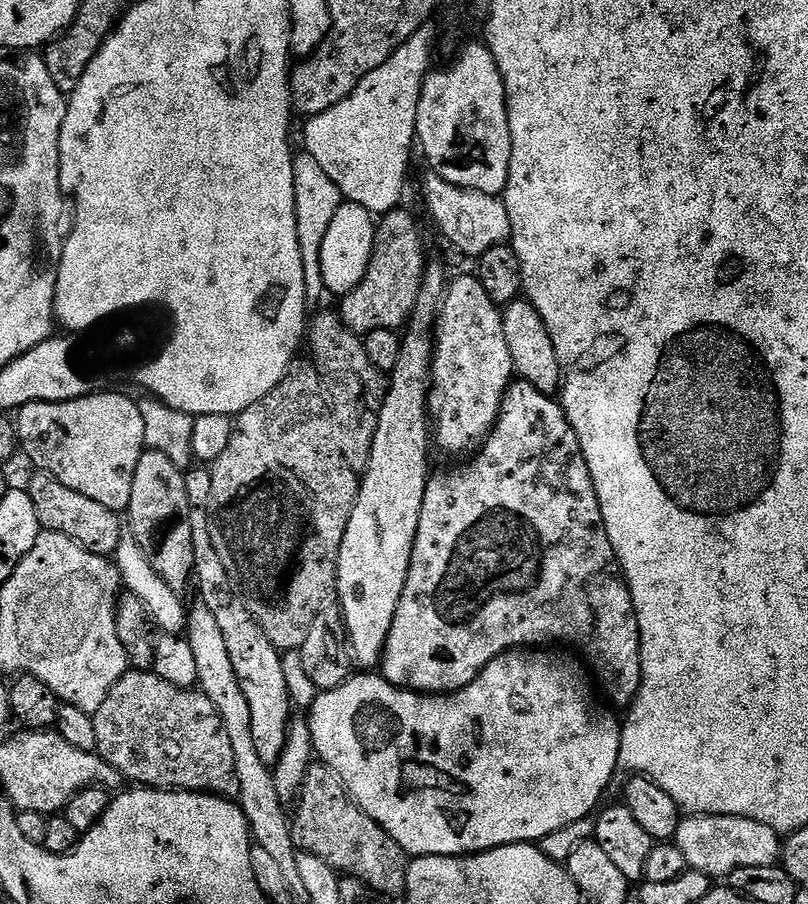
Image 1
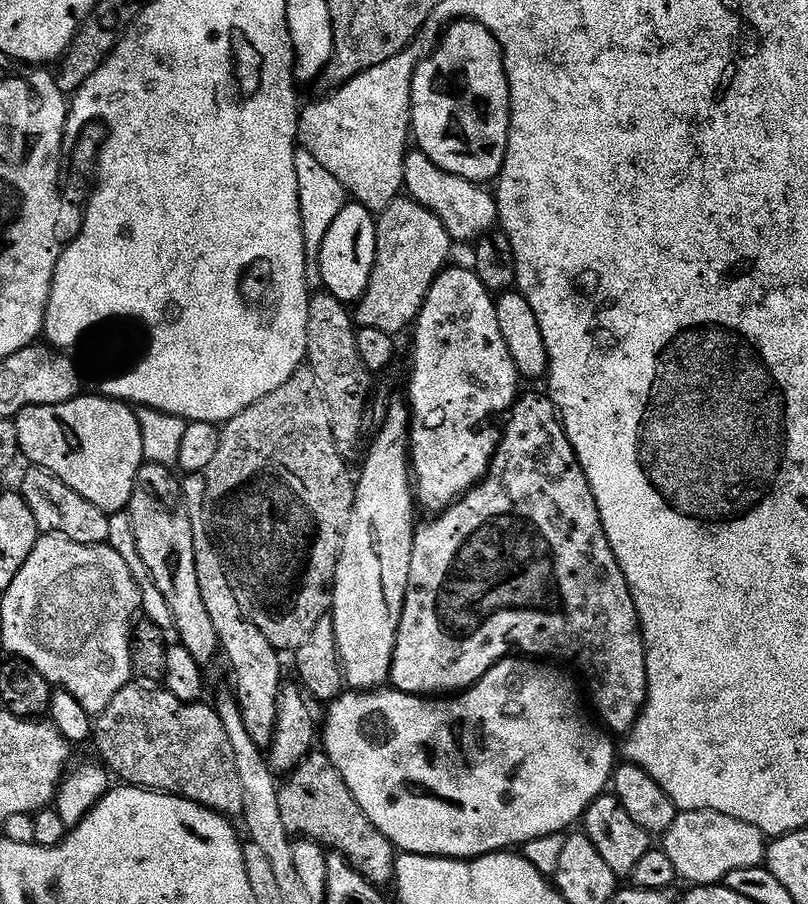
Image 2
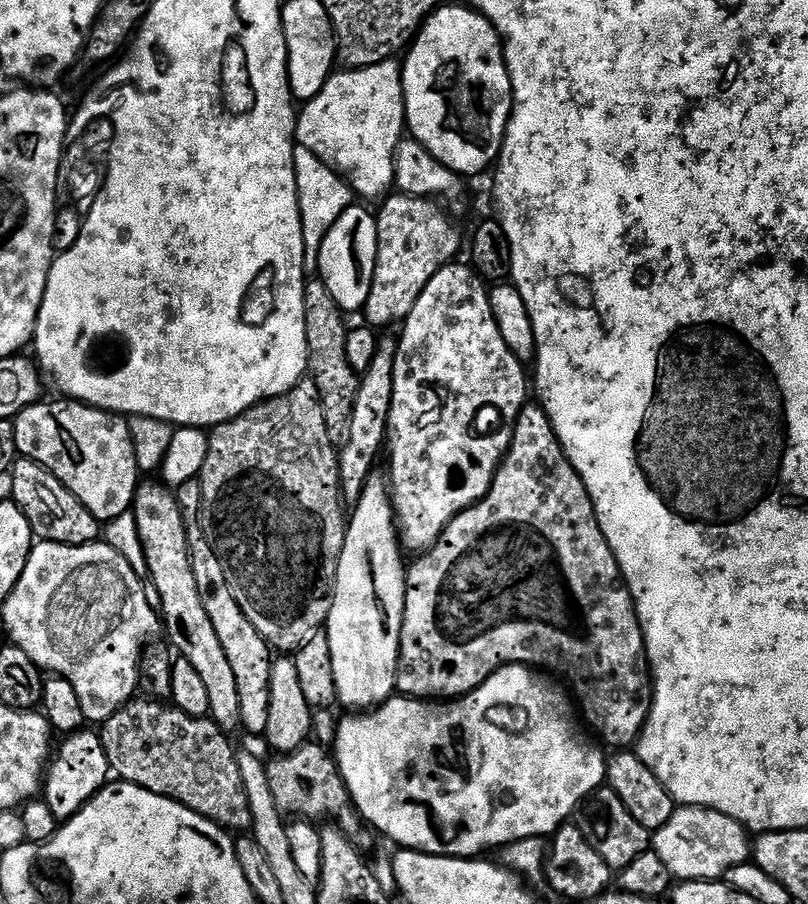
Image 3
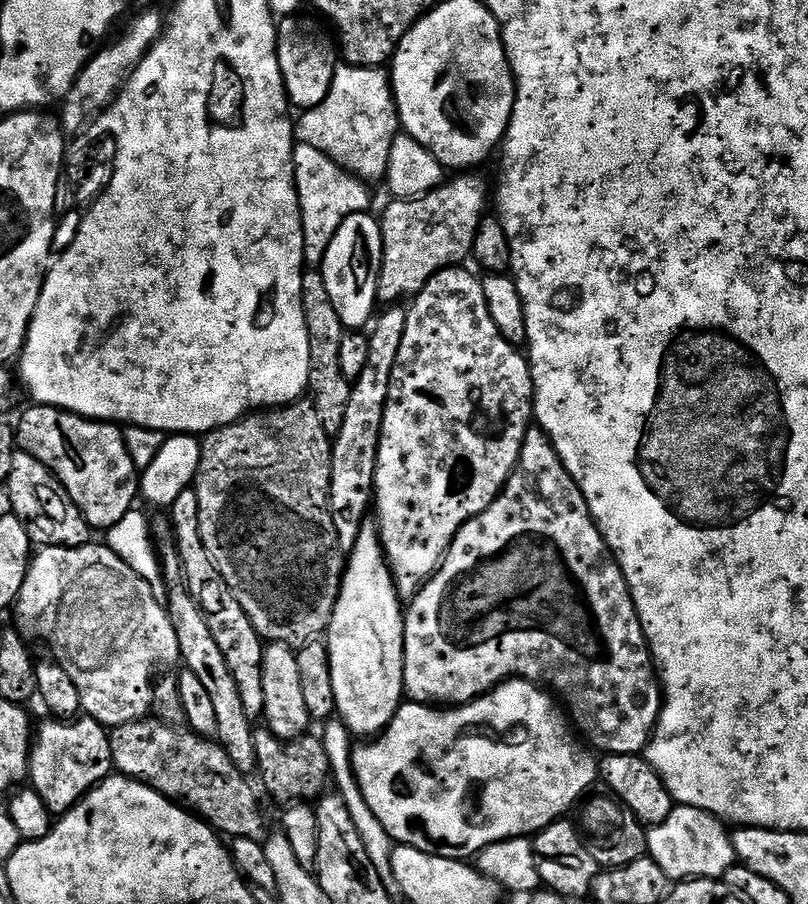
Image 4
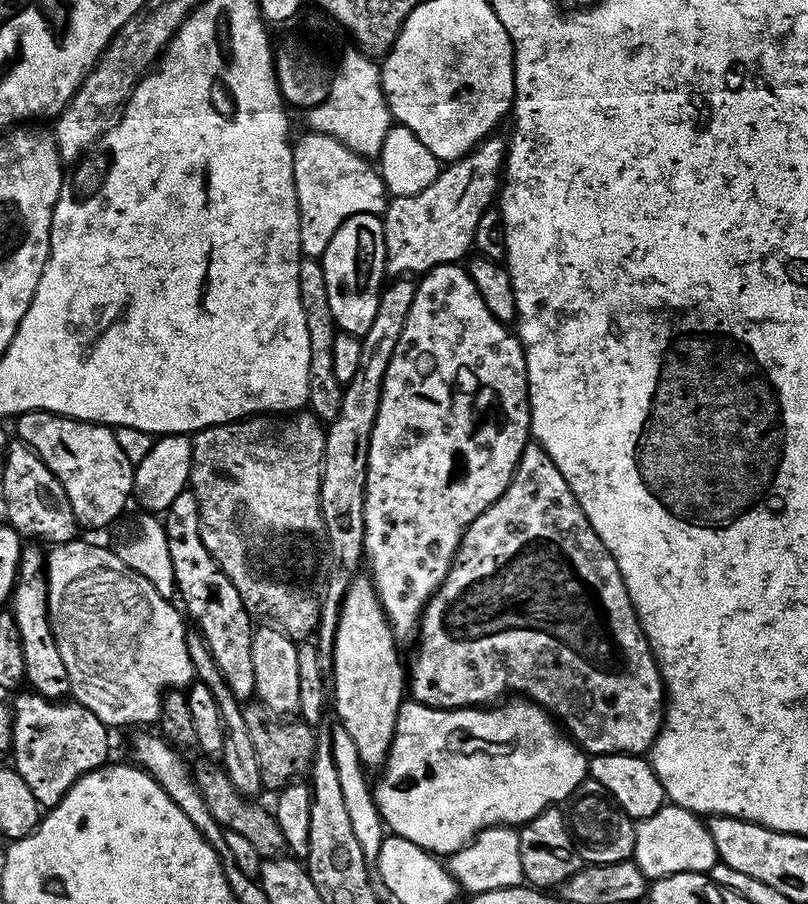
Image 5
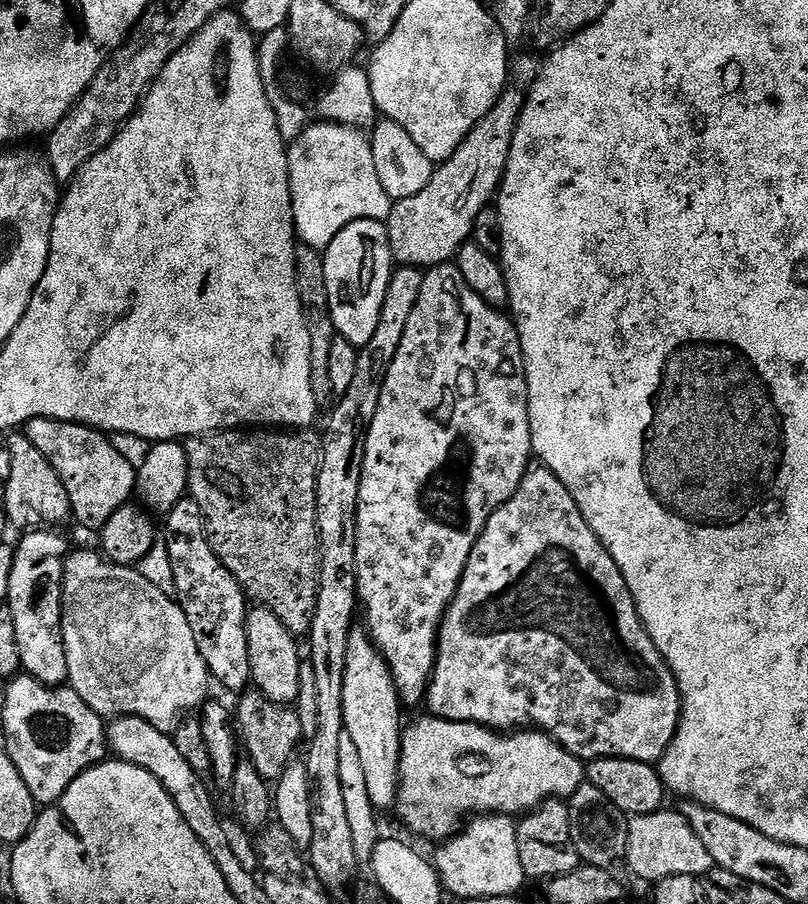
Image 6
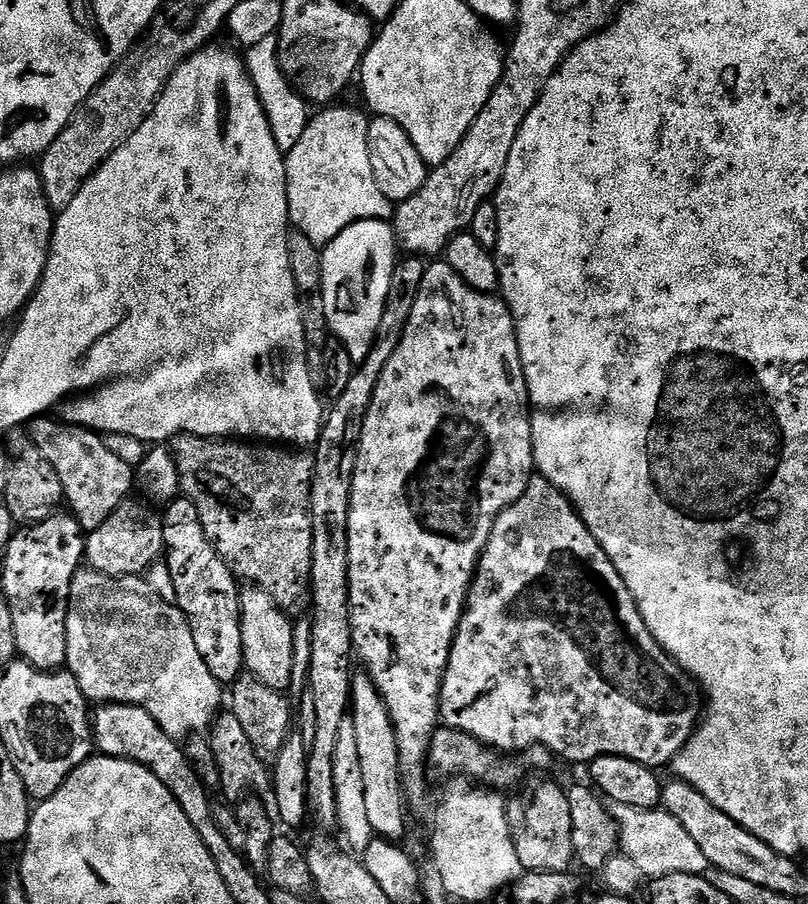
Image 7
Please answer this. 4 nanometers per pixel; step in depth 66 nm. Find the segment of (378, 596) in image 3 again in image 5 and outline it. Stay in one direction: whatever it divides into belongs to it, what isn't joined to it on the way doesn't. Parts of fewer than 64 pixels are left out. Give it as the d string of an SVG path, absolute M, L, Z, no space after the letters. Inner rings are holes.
M357 578L344 599L331 675L336 676L339 727L354 738L360 760L368 770L383 769L396 737L398 714L406 703L406 664L400 661L399 650L371 579Z

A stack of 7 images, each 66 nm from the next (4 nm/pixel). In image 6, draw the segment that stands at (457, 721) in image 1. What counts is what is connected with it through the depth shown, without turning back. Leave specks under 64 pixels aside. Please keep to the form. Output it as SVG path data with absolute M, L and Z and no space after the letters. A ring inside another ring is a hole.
M424 714L421 720L416 720L412 725L405 727L400 741L400 785L396 794L395 814L400 815L400 820L412 832L425 836L428 840L444 842L457 834L458 829L465 823L466 818L473 814L527 814L533 808L540 807L546 800L553 798L569 798L576 791L581 791L580 783L583 785L586 780L586 768L582 761L574 754L560 745L557 740L552 739L545 732L539 730L516 730L511 734L501 734L491 728L484 728L480 724L467 724L466 722L454 722L453 720L439 720L431 714Z

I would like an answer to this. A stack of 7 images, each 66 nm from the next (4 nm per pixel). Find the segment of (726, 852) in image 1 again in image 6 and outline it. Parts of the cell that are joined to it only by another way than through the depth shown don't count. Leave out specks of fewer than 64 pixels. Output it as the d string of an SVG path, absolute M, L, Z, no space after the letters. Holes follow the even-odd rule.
M661 810L649 816L633 816L628 820L628 854L626 865L640 880L659 882L671 876L695 876L704 878L714 865L710 850L702 846L702 838L694 834L679 811Z

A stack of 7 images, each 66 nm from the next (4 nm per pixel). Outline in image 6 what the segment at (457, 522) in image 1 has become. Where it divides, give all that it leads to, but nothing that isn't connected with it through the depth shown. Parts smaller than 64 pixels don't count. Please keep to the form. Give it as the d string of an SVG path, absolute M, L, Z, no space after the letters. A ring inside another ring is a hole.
M529 467L516 493L486 522L466 562L458 590L440 621L436 638L436 665L432 667L432 678L428 681L426 708L439 720L480 724L493 730L524 730L531 726L557 740L582 762L600 760L604 756L621 756L655 765L666 754L680 724L680 691L674 674L644 629L634 598L626 586L626 578L622 578L622 570L618 570L606 546L602 546L594 530L590 530L586 518L582 518L574 498L570 498L570 490L562 486L549 468Z

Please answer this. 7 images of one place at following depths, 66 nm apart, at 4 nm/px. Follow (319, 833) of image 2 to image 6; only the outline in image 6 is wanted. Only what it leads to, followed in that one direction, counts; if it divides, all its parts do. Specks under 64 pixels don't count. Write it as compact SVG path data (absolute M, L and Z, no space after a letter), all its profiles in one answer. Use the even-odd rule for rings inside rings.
M255 690L239 693L237 700L240 701L234 704L234 723L243 751L264 780L275 782L292 763L297 755L296 747L305 739L299 715L295 707L270 702L270 698Z

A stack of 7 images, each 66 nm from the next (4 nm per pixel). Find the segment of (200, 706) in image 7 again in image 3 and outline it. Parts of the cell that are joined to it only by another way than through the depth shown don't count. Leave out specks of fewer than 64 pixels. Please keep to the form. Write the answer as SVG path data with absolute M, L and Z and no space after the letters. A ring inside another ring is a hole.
M46 540L33 543L32 553L26 562L26 570L22 570L22 578L18 578L18 586L14 586L10 598L3 601L4 628L8 631L7 639L11 643L17 644L45 673L66 678L66 682L70 682L70 686L74 686L75 692L78 693L78 699L82 702L82 714L85 721L92 723L93 720L96 723L93 725L103 725L104 721L109 720L123 704L127 704L129 700L137 695L140 683L141 653L149 641L155 637L152 635L156 631L158 633L161 631L161 617L158 615L154 605L146 598L144 586L145 581L138 574L134 574L130 562L126 562L126 558L122 558L122 554L118 554L118 550L111 548L107 542L97 542L94 544L55 544Z

